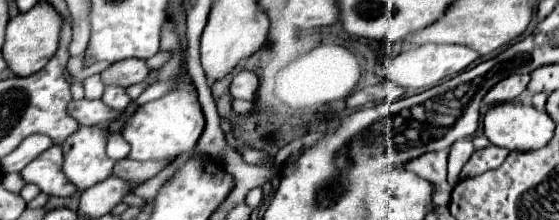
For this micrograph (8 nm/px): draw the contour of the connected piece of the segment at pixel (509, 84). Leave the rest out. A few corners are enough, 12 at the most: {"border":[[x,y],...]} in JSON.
{"border":[[528,77],[500,79],[486,95],[488,105],[516,99]]}

